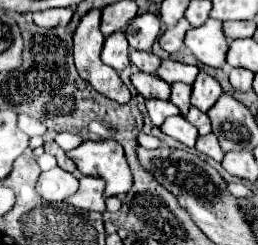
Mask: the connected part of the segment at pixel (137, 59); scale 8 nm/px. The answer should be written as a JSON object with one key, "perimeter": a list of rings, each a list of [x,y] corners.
{"perimeter":[[[132,50],[130,52],[130,62],[138,70],[142,70],[146,74],[156,74],[156,70],[160,68],[160,58],[154,56],[154,54],[150,54],[150,52],[136,52],[136,50]]]}

